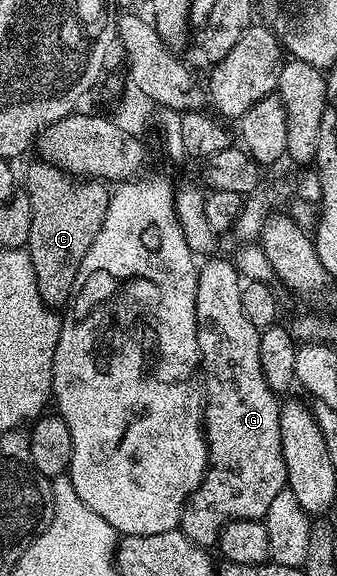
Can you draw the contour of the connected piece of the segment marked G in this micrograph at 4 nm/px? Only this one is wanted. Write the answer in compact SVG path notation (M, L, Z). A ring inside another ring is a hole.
M208 259L198 267L198 293L196 294L196 332L200 350L199 370L204 371L202 399L204 409L204 439L208 443L208 467L204 480L194 489L180 512L179 530L192 543L205 549L217 546L220 530L235 519L263 520L274 502L274 497L286 489L286 461L282 461L282 433L277 392L266 385L262 377L262 361L258 361L261 328L250 325L242 309L242 276L237 264L228 259Z

